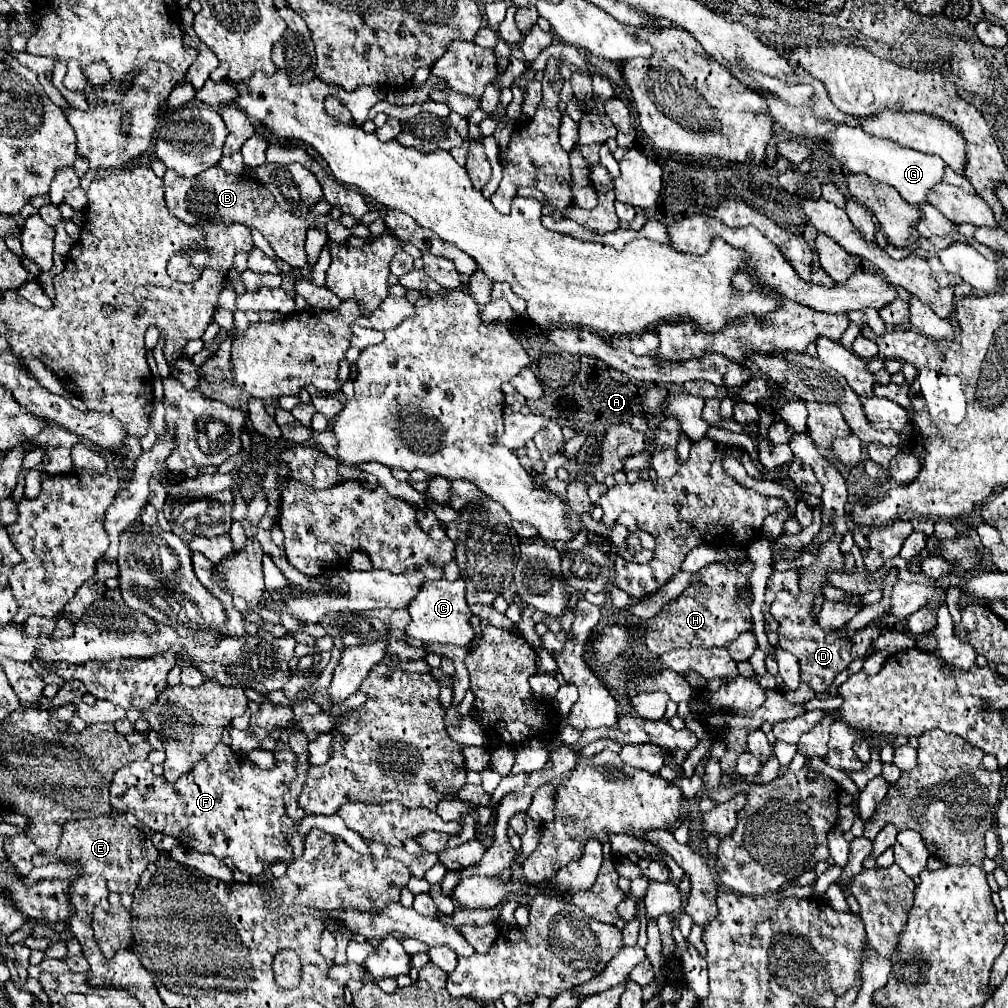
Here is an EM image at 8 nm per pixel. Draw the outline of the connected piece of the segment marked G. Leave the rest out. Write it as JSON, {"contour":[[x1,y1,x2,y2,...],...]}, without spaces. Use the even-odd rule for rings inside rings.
{"contour":[[838,125,838,129,832,135,828,135,826,149,852,173,866,173,876,183,896,187,898,193,912,205,924,205,928,201,928,191,932,191,934,185,942,181,946,169,946,163,940,157,924,155,920,151,900,147,898,143,864,135,860,127,848,127,848,125]]}

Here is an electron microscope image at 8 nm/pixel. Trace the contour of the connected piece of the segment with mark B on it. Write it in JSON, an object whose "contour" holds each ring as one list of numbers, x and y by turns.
{"contour":[[214,165,192,179,178,177,174,171,168,169,164,175,164,191,166,191,168,211,176,215,182,223,196,225,196,227,242,223,248,229,258,229,264,235,264,239,272,245,276,255,282,261,286,261,290,267,304,267,308,263,306,249,304,249,306,231,316,221,318,215,328,213,332,207,326,199,320,199,318,203,312,205,306,217,282,211,274,201,274,195,266,187,262,187,256,179,252,179,246,173,242,175,226,173,220,165]]}

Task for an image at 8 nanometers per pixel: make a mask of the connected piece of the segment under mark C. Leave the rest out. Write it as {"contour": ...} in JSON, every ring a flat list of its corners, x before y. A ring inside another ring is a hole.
{"contour":[[444,579,424,581,424,587,408,605,408,611,412,623,406,627,406,635,422,643,450,643,464,647,474,639,474,629,470,625,472,611,466,603,466,589,462,579,456,579,454,583,448,583]]}

